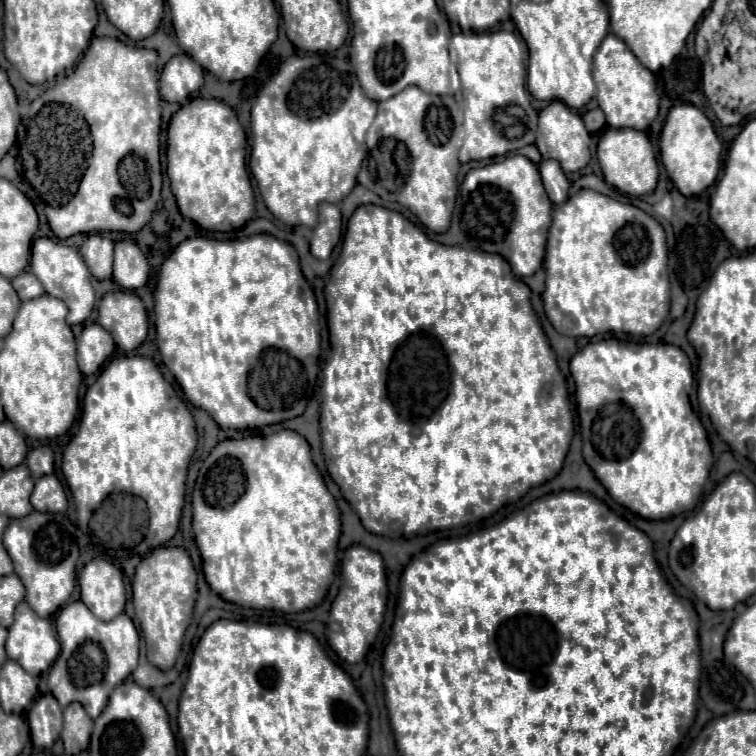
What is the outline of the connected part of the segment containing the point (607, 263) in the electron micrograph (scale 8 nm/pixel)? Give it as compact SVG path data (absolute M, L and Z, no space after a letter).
M580 190L552 212L546 256L542 267L546 278L542 301L552 326L572 338L594 336L600 332L628 332L648 336L660 328L670 312L668 250L664 228L644 210L622 204L594 190Z

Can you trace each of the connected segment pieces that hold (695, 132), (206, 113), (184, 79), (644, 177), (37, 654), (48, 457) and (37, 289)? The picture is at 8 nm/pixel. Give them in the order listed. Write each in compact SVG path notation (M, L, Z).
M680 104L668 112L660 136L659 157L662 158L670 180L684 196L700 194L716 180L720 170L720 150L722 144L714 132L714 126L702 110L692 104Z
M196 98L188 106L182 106L168 126L168 176L176 196L178 208L184 218L196 222L204 230L230 232L242 228L254 214L254 192L246 170L246 132L238 122L238 116L230 106L220 100Z
M188 54L168 60L160 74L160 96L166 102L188 102L204 84L204 68Z
M606 128L598 142L598 162L604 180L630 196L650 194L658 184L658 164L652 144L644 132L632 128Z
M22 602L16 608L14 624L8 628L6 652L8 658L22 664L26 672L40 676L54 664L60 644L50 622L40 618L26 602Z
M47 446L37 447L28 452L26 464L34 478L40 478L54 471L53 452Z
M22 272L16 278L12 278L12 286L18 292L18 296L20 296L22 302L38 298L38 296L44 294L44 288L42 288L40 280L32 272Z

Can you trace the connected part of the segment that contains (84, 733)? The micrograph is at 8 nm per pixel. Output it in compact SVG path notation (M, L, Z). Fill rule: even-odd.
M70 704L64 708L64 730L62 742L66 754L80 754L90 744L90 734L94 728L94 720L86 714L82 704Z

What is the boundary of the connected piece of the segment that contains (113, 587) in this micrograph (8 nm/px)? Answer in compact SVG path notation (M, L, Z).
M94 558L90 560L78 578L82 590L82 602L102 620L108 622L124 612L126 590L122 570L112 562Z

